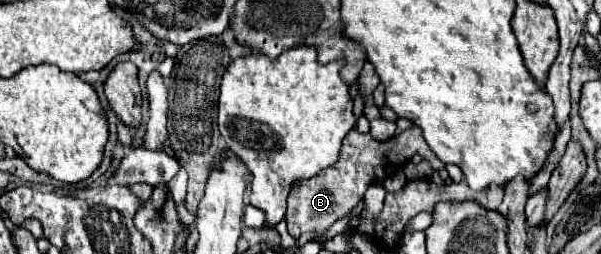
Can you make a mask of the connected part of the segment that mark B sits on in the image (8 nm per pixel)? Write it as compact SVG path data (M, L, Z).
M411 126L403 134L393 136L385 142L375 140L371 134L361 134L355 128L349 130L347 136L343 138L343 144L339 150L339 160L333 166L325 168L321 174L313 176L311 180L301 182L297 188L291 190L291 194L287 198L289 234L293 238L299 238L305 232L323 236L331 228L333 222L347 218L353 212L353 208L361 202L369 184L385 182L385 178L391 178L393 174L397 174L417 152L421 156L429 156L429 164L435 170L445 168L445 164L429 150L429 146L425 146L425 138L423 138L421 130L417 130L417 126Z

